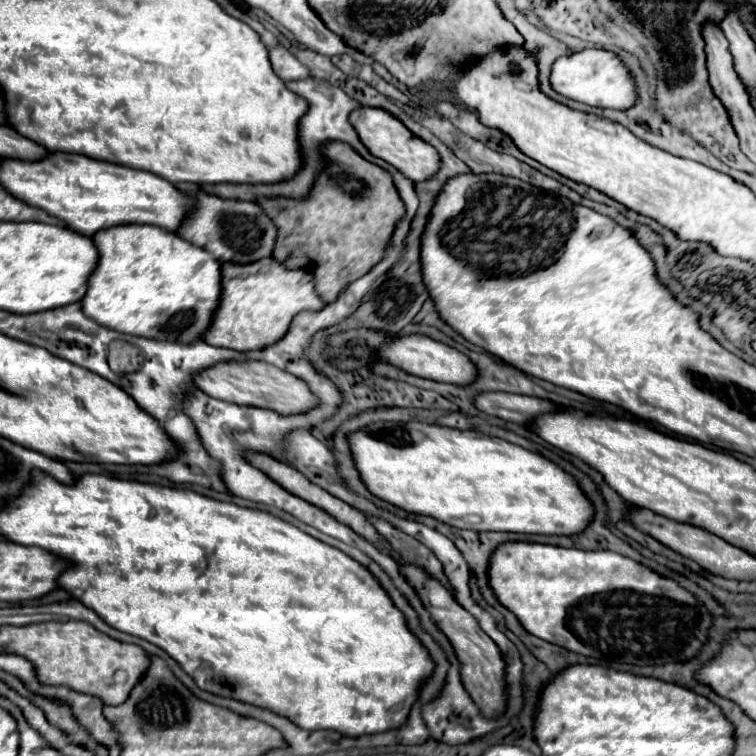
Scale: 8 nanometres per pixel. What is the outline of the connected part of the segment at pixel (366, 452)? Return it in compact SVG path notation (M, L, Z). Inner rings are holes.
M376 422L374 426L368 426L366 430L352 434L350 448L358 472L362 474L364 484L374 496L388 500L406 512L420 512L454 528L468 528L468 530L482 530L482 532L492 530L492 532L572 536L584 532L596 514L594 504L586 498L580 484L558 464L550 462L542 454L520 448L500 438L486 436L482 432L474 432L474 430L462 432L462 430L452 430L452 428L432 426L422 422L406 422L406 424ZM414 424L422 428L420 434L422 438L416 436ZM406 430L412 438L410 442L402 442L402 438L406 440L404 436Z

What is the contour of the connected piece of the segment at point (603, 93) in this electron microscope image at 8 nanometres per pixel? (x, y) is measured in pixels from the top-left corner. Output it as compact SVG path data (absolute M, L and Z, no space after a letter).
M588 48L568 56L562 56L552 66L550 76L552 88L572 100L584 102L588 106L612 108L612 110L628 110L636 104L636 82L632 78L630 68L622 62L622 58L610 50Z

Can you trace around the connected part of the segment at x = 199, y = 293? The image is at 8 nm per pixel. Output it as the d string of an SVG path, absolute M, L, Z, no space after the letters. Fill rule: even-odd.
M138 224L108 228L104 232L98 232L92 240L98 248L100 258L96 270L88 280L88 292L80 302L88 318L116 332L142 336L150 340L190 344L204 338L204 332L210 328L222 296L222 274L220 274L222 264L216 258L212 258L210 252L196 248L186 240L180 240L178 234Z

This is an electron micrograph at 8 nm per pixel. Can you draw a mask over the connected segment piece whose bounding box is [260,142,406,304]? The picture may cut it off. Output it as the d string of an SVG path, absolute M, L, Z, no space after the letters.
M330 142L324 148L324 156L328 158L328 168L322 170L312 194L306 200L266 198L260 200L260 206L278 226L278 240L272 256L284 268L312 268L316 278L316 292L326 304L330 304L352 280L364 276L384 258L386 250L390 248L390 238L396 230L396 224L404 218L406 210L392 182L392 176L380 166L358 156L358 152L350 144Z

